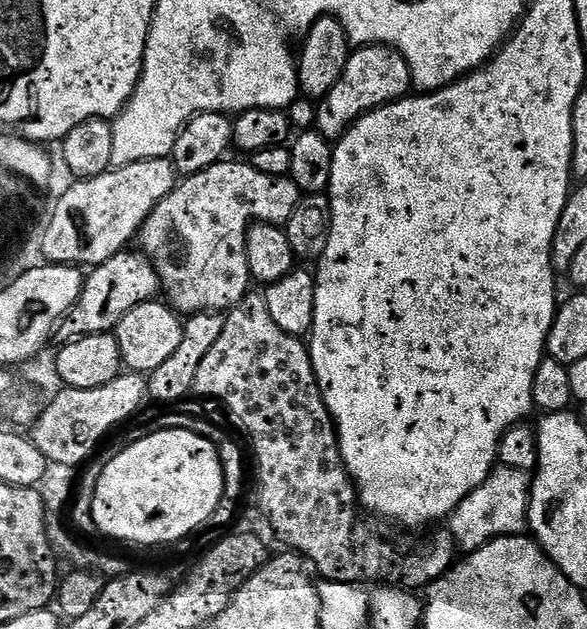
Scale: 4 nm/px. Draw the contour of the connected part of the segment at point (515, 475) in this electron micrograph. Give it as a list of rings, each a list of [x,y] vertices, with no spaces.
[[[495,466],[489,477],[471,495],[464,497],[464,501],[460,501],[458,508],[449,517],[448,530],[457,550],[469,553],[493,539],[523,534],[528,527],[531,482],[527,472]]]

